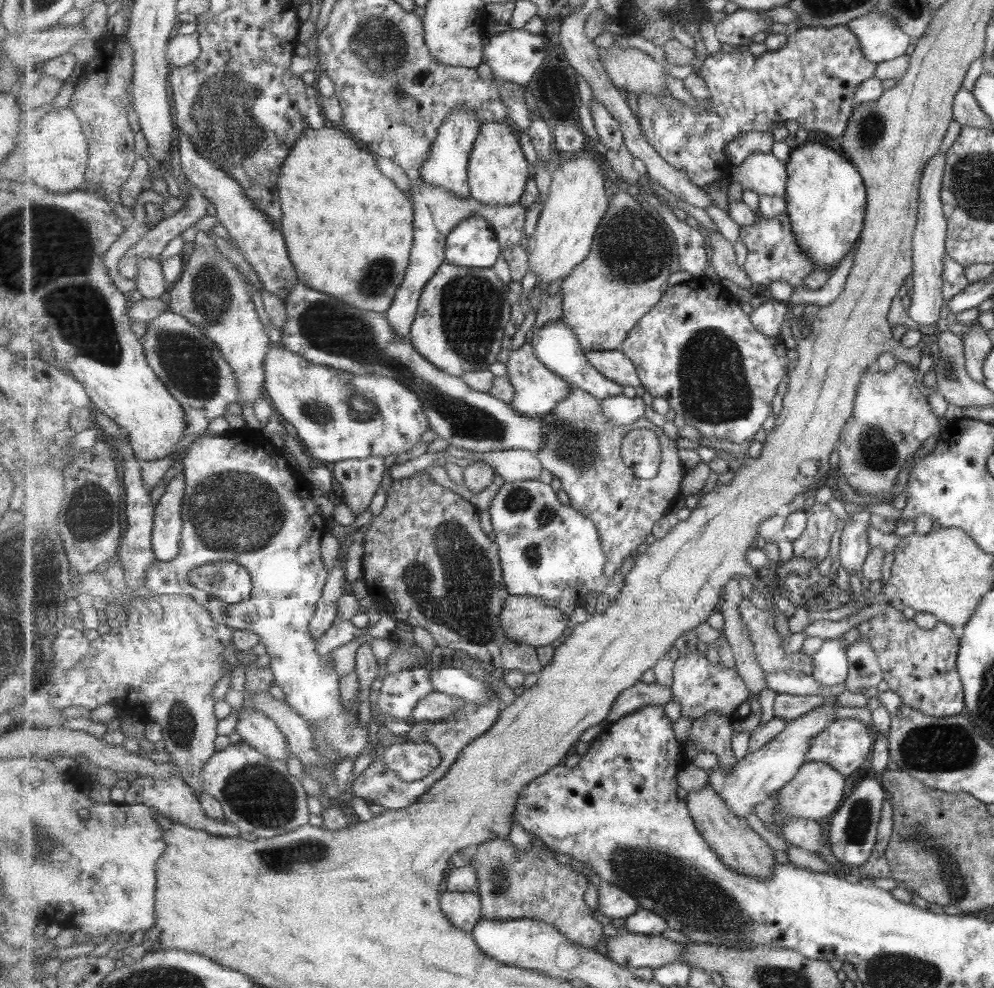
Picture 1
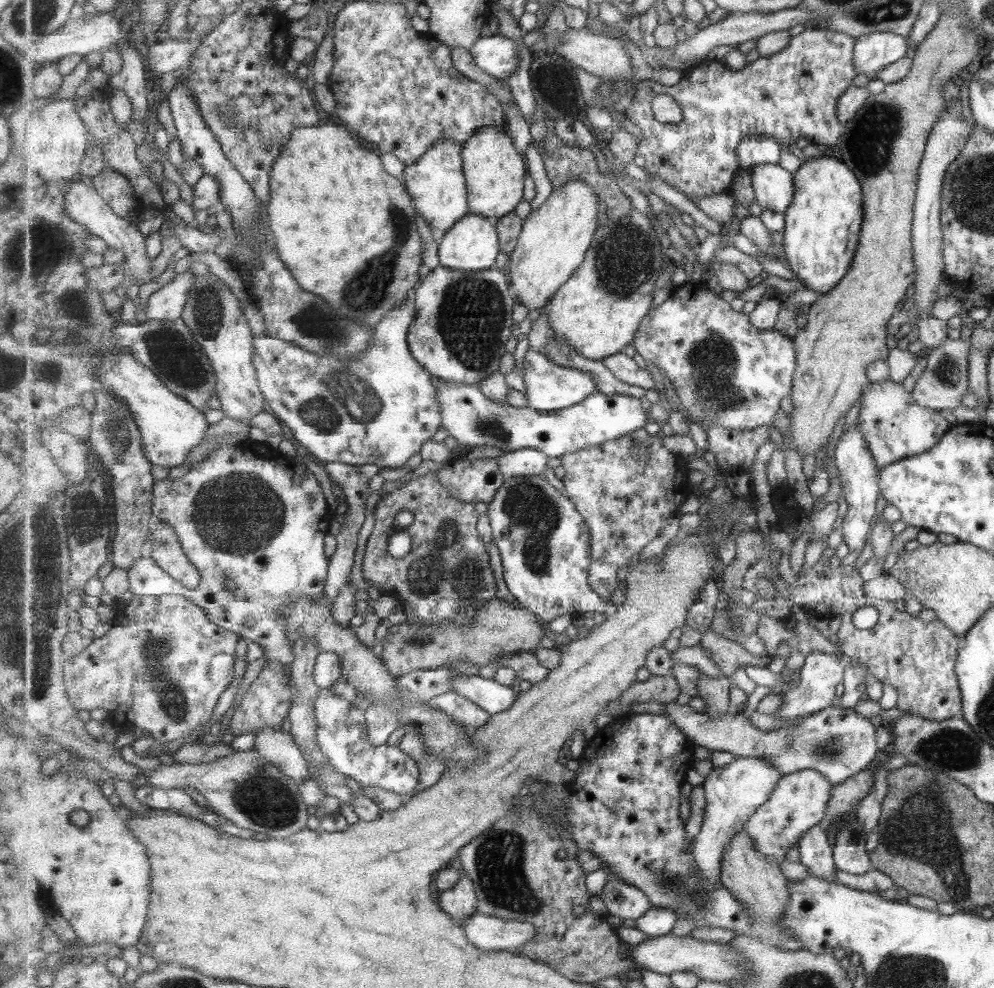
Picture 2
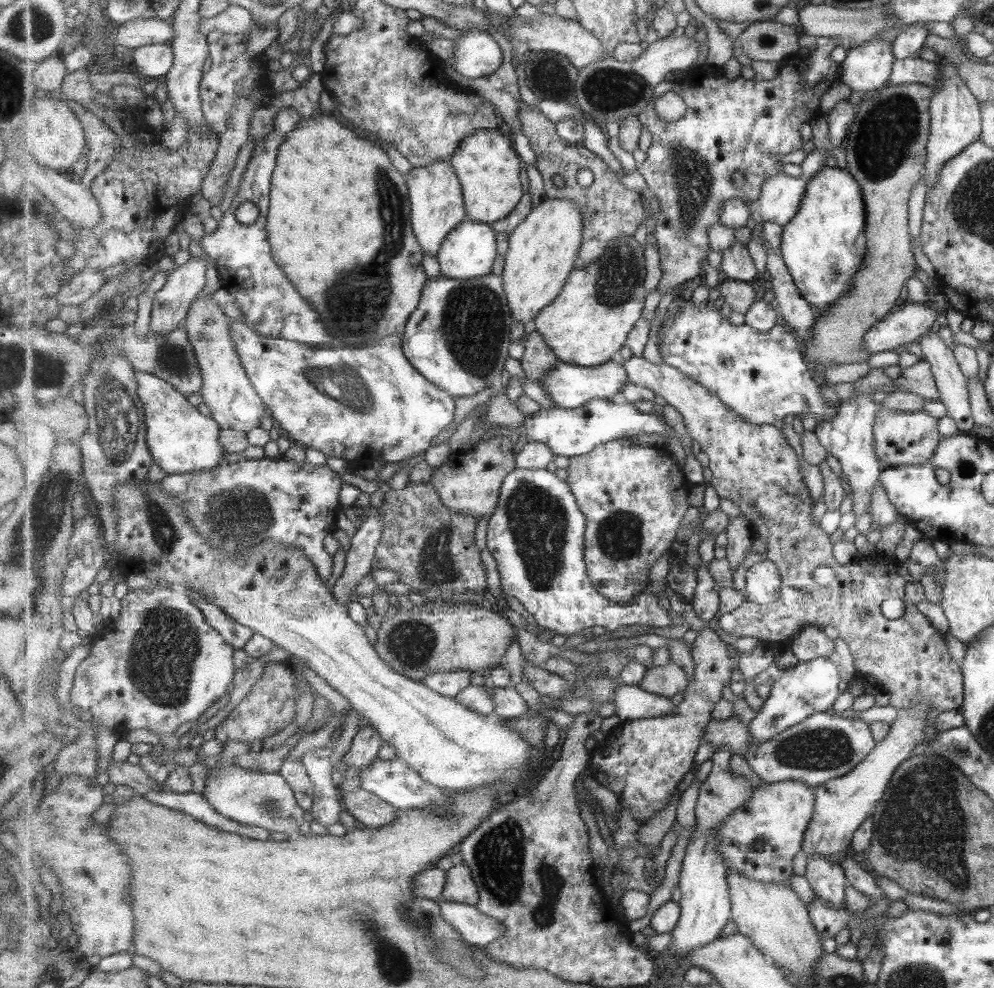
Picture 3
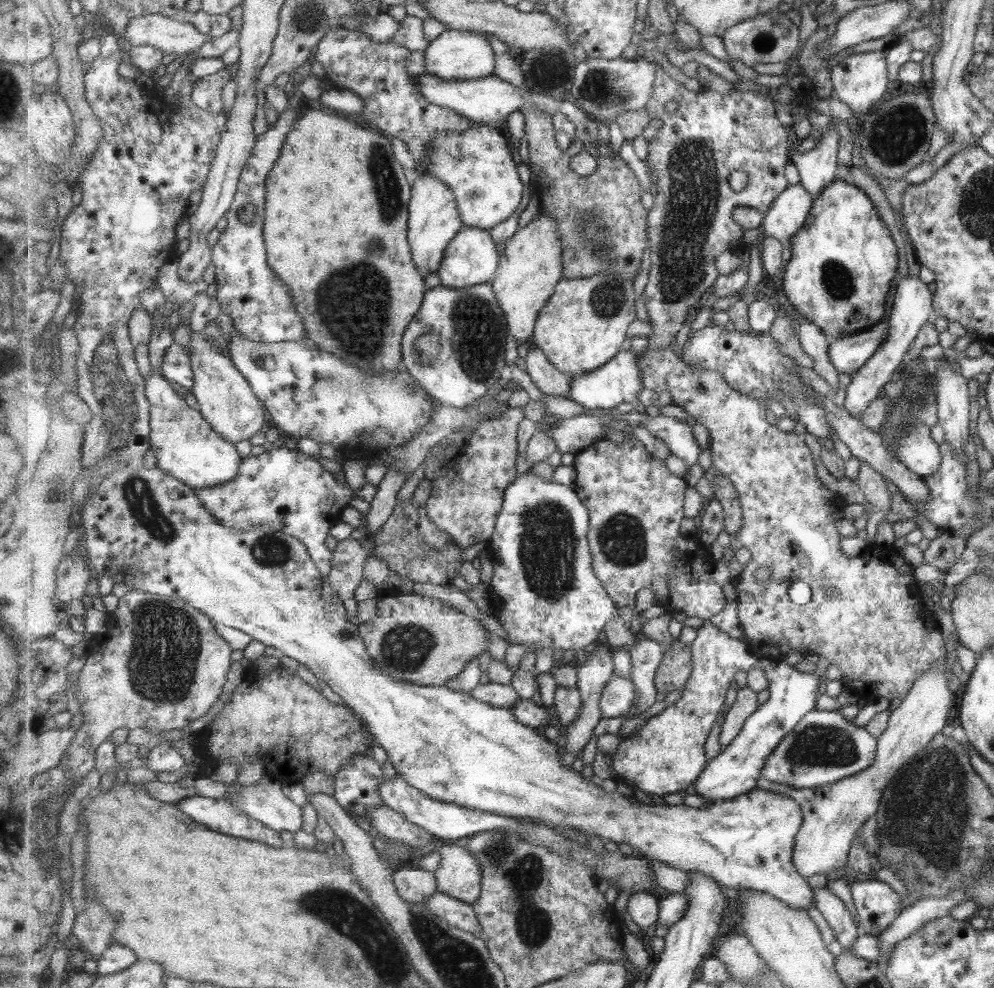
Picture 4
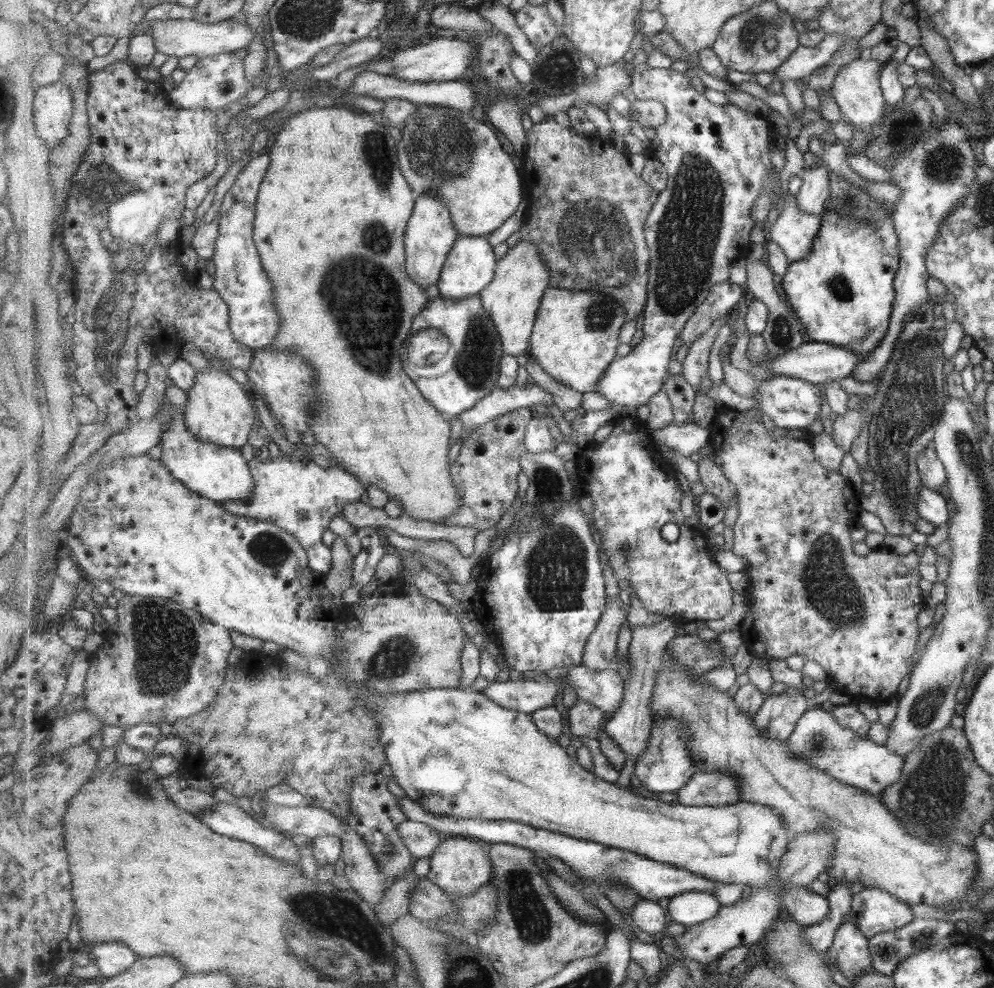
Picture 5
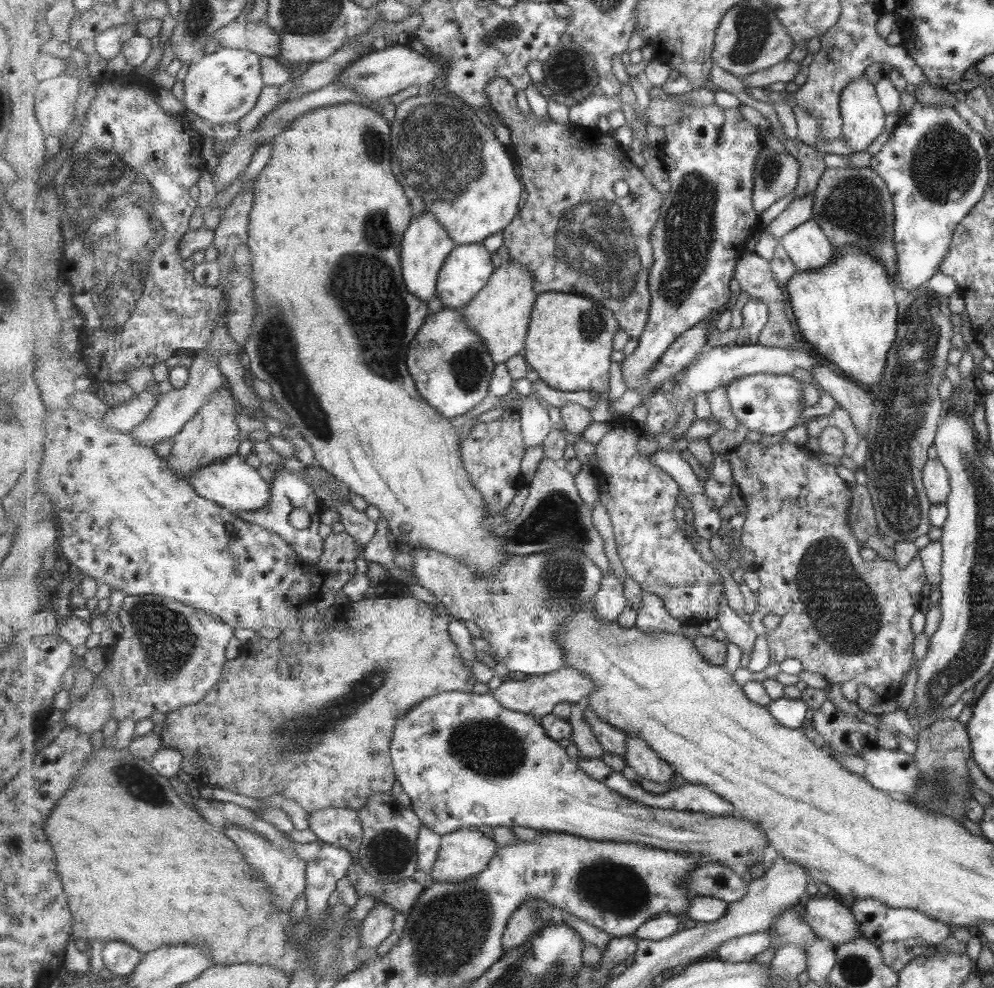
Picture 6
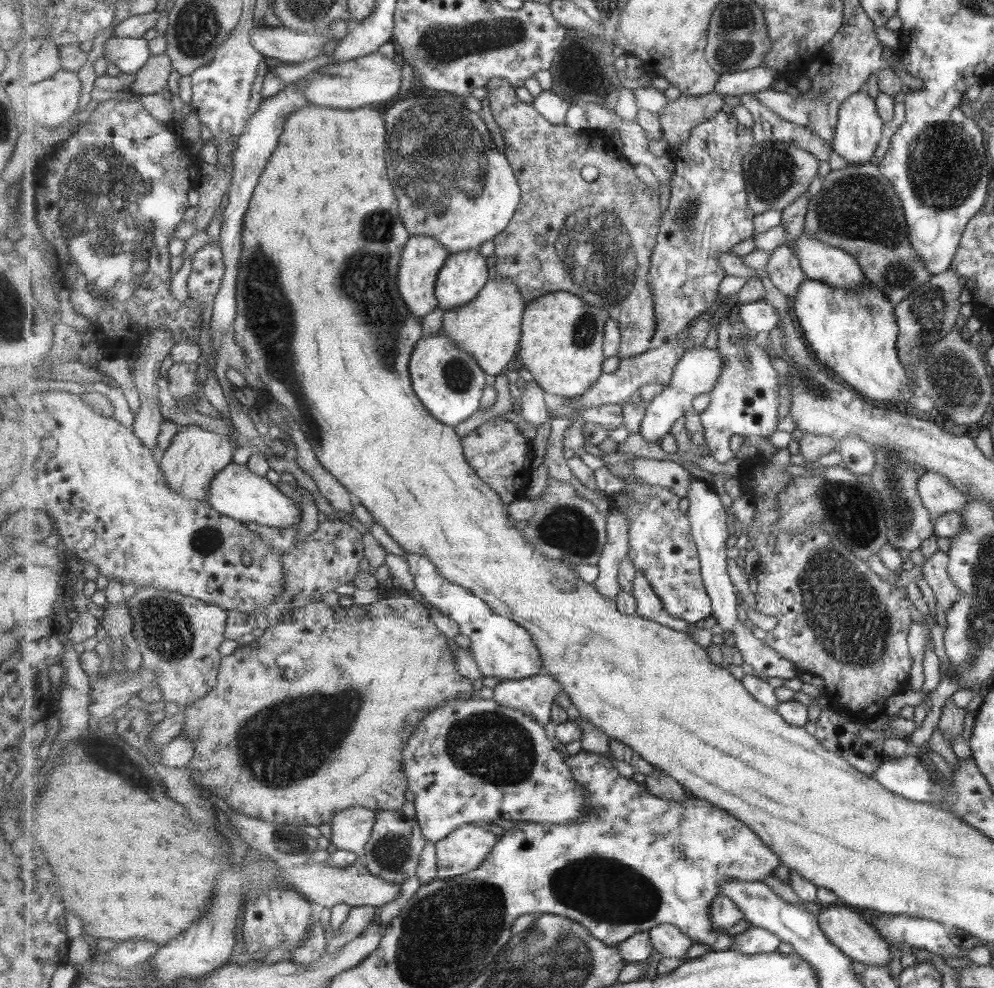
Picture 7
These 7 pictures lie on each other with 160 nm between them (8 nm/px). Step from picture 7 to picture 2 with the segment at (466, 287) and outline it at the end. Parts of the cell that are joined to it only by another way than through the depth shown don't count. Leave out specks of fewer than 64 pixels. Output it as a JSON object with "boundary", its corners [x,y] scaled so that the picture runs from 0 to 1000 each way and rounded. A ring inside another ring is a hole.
{"boundary":[[[474,215],[455,229],[442,243],[442,267],[456,273],[492,273],[498,269],[504,255],[503,239],[498,223]]]}

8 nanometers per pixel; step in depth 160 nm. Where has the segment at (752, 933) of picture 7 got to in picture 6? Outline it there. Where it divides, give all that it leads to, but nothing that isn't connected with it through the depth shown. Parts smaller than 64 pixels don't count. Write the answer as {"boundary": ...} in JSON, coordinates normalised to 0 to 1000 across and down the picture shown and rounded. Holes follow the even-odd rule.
{"boundary":[[[762,943],[726,956],[720,969],[727,974],[756,974],[762,966],[772,962],[774,955],[776,947],[772,943]]]}

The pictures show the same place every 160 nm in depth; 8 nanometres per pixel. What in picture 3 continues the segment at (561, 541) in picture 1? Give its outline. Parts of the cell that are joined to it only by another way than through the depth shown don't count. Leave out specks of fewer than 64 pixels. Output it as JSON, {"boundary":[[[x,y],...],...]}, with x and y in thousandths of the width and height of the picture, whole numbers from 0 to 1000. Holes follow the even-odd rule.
{"boundary":[[[518,475],[505,493],[502,510],[491,531],[490,555],[500,569],[505,599],[517,609],[533,628],[559,642],[593,643],[595,634],[606,634],[617,640],[627,634],[641,632],[652,635],[676,634],[669,613],[663,611],[659,600],[643,602],[631,611],[615,608],[607,603],[595,589],[590,570],[590,520],[584,515],[573,490],[548,475]]]}

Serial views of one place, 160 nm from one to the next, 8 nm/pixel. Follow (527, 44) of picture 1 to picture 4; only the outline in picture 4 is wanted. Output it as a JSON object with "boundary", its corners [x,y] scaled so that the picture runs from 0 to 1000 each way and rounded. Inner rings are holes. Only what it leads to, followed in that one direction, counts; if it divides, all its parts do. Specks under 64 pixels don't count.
{"boundary":[[[446,31],[428,52],[428,70],[451,82],[480,81],[494,77],[499,71],[497,47],[484,33],[478,31]]]}

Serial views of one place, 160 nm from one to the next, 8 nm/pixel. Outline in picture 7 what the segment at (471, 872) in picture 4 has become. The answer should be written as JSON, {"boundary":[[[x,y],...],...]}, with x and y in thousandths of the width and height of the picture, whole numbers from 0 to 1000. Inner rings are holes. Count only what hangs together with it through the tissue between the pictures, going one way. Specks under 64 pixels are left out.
{"boundary":[[[489,835],[463,836],[439,854],[441,889],[462,889],[481,880],[495,864],[502,849],[502,846],[490,841]]]}

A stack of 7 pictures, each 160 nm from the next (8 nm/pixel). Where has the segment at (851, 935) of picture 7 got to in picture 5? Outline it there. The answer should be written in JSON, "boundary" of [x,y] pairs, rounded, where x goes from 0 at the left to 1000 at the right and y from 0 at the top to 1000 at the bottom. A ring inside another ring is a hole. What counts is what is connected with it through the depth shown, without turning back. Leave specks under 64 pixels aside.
{"boundary":[[[792,897],[788,901],[788,916],[800,933],[811,938],[828,933],[835,924],[834,911],[813,899]]]}

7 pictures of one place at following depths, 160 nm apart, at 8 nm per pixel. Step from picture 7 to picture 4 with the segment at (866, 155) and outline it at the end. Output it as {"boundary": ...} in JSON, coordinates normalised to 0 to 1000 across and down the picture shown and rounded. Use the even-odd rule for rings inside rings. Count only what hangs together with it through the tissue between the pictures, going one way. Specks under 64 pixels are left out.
{"boundary":[[[890,51],[882,53],[868,53],[848,59],[845,65],[835,69],[835,82],[838,88],[838,98],[850,103],[858,113],[858,122],[878,110],[884,103],[886,95],[892,87],[892,65]]]}

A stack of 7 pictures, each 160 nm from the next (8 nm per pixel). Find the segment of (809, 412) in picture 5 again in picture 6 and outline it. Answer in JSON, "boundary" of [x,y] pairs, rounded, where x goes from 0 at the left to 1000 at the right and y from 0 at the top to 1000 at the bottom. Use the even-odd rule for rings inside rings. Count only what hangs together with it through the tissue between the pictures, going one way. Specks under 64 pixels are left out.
{"boundary":[[[761,379],[754,382],[742,383],[731,392],[731,402],[737,421],[743,429],[753,435],[764,437],[773,441],[794,438],[798,433],[807,428],[806,419],[810,417],[810,401],[808,401],[808,389],[798,380]]]}

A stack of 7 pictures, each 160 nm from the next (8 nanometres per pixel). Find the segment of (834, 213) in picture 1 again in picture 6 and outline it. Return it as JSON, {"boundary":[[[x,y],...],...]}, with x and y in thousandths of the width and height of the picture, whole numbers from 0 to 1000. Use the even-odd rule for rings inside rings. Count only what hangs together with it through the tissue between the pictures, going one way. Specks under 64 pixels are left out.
{"boundary":[[[858,248],[840,251],[842,259],[835,267],[826,272],[803,274],[791,287],[792,298],[798,310],[807,340],[819,350],[823,358],[836,368],[840,368],[853,383],[865,387],[875,396],[878,389],[886,386],[890,377],[891,358],[900,344],[900,304],[898,289],[892,287],[892,276],[889,267],[877,260],[870,252]]]}

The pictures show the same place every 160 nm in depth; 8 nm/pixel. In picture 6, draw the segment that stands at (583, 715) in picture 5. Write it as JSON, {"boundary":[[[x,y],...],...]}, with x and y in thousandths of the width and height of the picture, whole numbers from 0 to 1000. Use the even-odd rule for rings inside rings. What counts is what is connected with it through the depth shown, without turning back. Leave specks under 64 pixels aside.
{"boundary":[[[590,714],[588,721],[590,732],[595,735],[597,741],[602,745],[603,753],[617,763],[623,763],[629,768],[631,756],[630,749],[632,744],[620,735],[614,734],[612,731],[605,729],[597,716]]]}

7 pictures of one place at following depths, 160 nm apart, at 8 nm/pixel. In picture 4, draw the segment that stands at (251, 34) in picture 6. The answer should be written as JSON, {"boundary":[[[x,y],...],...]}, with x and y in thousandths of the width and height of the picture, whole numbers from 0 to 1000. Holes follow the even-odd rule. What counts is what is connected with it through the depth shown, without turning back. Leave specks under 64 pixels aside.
{"boundary":[[[165,14],[137,16],[125,32],[126,38],[136,47],[156,47],[166,55],[183,58],[198,53],[208,41],[216,38],[204,34],[194,23]]]}

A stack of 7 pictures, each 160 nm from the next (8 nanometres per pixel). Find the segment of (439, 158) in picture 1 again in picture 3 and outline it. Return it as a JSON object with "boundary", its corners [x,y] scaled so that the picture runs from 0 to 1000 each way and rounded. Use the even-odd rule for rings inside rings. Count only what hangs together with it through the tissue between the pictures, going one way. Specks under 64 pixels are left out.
{"boundary":[[[454,161],[438,163],[436,166],[414,170],[409,175],[414,205],[414,228],[428,257],[441,259],[446,245],[453,235],[471,222],[467,190]]]}

